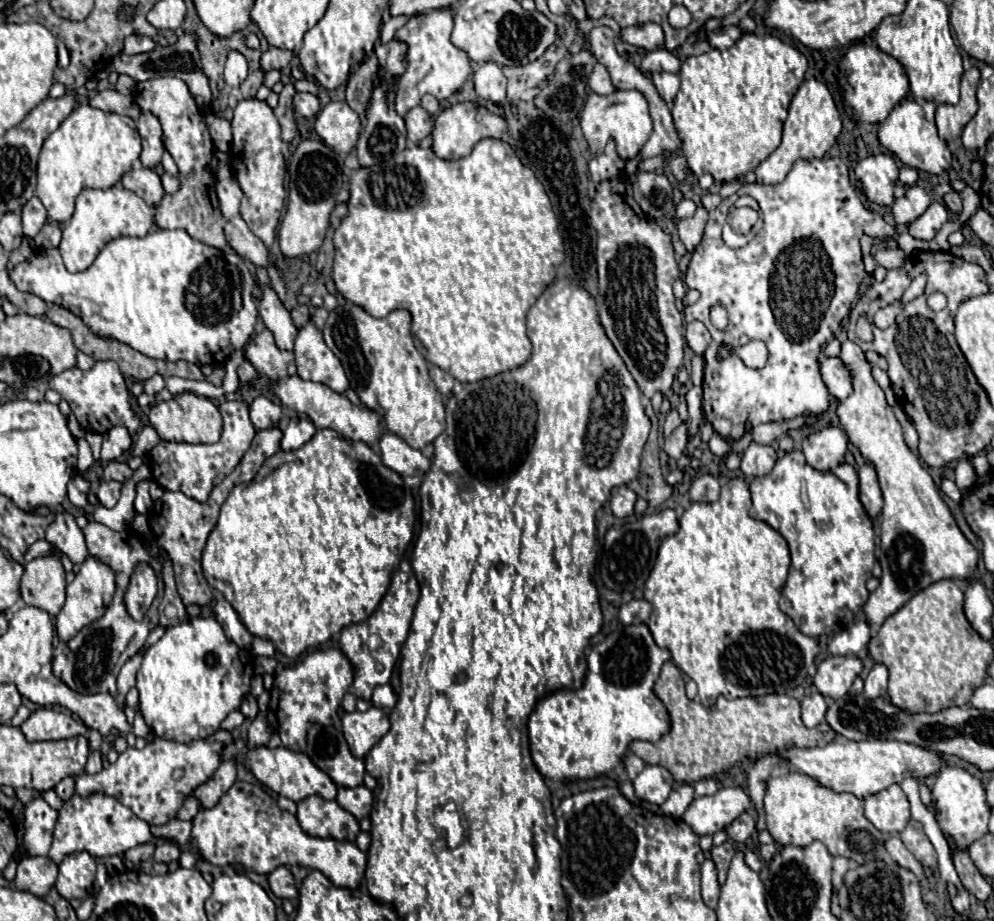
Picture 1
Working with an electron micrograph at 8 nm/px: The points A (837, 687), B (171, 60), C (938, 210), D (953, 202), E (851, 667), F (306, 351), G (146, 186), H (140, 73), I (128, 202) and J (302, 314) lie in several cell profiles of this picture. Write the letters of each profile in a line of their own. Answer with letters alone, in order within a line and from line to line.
A E
B H
C
D
F
G
I
J

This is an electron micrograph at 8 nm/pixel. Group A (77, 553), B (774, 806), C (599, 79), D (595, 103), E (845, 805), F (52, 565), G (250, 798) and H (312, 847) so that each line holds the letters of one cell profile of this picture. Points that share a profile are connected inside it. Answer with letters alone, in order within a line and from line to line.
A
B E
C
D
F
G H

